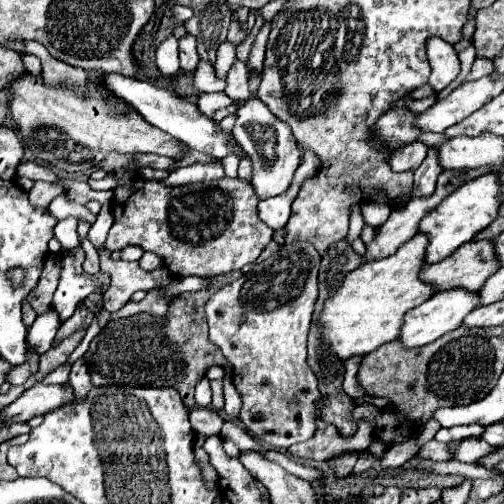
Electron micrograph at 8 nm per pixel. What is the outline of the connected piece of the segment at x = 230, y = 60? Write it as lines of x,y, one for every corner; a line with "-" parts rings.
228,40
220,44
218,52
216,52
216,78
218,80
226,80
226,74
228,70
234,66
234,62
238,60
236,58
236,44
230,44

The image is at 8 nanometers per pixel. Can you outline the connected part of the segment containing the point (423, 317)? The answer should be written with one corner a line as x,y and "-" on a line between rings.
450,288
444,292
436,292
430,300
426,300
424,304
420,304
418,308
412,308
406,314
402,332
400,332
400,340
406,344
406,348
418,348
422,344
428,344
436,338
440,338
442,334
462,326
464,318
478,308
478,292
468,292
464,288

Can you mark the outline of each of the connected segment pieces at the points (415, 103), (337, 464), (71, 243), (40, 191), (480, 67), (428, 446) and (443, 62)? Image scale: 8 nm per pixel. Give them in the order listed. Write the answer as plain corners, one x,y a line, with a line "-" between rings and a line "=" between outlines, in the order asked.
431,96
428,98
424,99
418,99
418,100
413,100
410,102
406,107
409,110
412,110
412,112
416,113
422,113
425,112
428,108
430,108
432,105
436,103
437,97
436,96
=
346,452
346,456
338,456
338,458
330,460
330,466
332,466
334,474
336,474
336,480
346,478
346,476
354,470
356,460
358,460
358,456
356,456
356,454
352,454
352,452
=
66,218
54,226
54,238
62,244
62,250
72,250
72,248
80,246
80,238
76,234
76,224
78,224
76,218
=
34,182
34,186
28,190
28,200
36,208
48,208
48,204
66,192
64,184
48,184
48,182
=
476,58
474,66
472,66
472,72
466,80
478,80
478,78
490,74
490,72
492,72
492,58
=
430,440
430,442
426,442
426,444
418,450
418,456
420,456
420,458
430,458
430,460
436,460
436,462
450,460
448,444
442,444
442,442
438,442
438,440
=
430,36
426,40
426,52
428,52
428,62
432,66
432,74
428,84
440,92
442,86
446,88
458,74
460,74
460,60
458,60
458,52
454,50
452,44
442,44
446,40
438,38
438,36

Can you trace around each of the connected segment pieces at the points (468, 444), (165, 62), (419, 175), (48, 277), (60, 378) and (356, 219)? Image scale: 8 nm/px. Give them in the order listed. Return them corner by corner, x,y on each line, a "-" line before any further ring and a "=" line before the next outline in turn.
468,438
462,440
462,442
451,442
450,449
453,452
453,459
465,463
475,463
481,457
489,455
497,450
497,448
485,442
484,439
479,438
=
168,36
156,50
156,66
164,76
176,76
180,70
178,60
178,40
174,36
=
430,148
428,156
424,158
424,162
420,164
420,168
414,174
414,194
412,196
428,196
430,192
434,192
436,186
436,178
442,172
440,160
438,160
438,150
=
62,252
60,254
50,254
44,264
44,272
38,280
38,286
28,294
30,306
34,308
36,314
44,314
52,310
52,296
56,292
58,280
62,272
=
64,364
60,368
56,368
54,372
50,372
50,384
64,384
68,380
68,374
70,374
70,364
=
356,206
354,212
350,214
350,230
348,230
348,236
346,236
348,244
352,244
360,236
362,226
364,226
364,220
362,220
362,214
360,214
360,206

